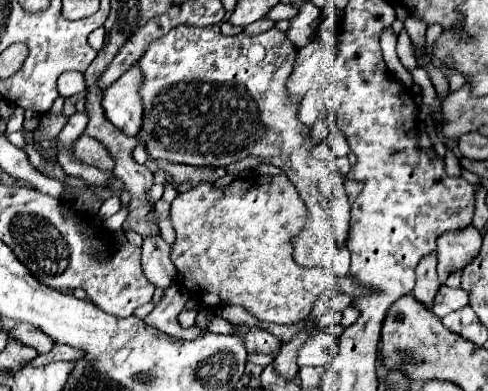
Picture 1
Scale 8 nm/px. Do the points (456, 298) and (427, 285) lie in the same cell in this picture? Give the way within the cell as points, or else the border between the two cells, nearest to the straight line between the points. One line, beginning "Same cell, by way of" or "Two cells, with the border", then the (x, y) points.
Two cells, with the border (431, 310), (432, 305), (434, 305), (434, 299), (436, 298), (436, 295), (438, 294), (441, 285)

